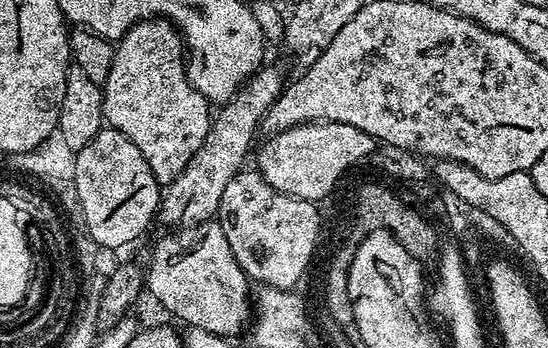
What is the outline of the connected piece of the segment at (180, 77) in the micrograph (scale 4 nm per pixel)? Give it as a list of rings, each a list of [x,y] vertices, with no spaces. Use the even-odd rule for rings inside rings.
[[[168,19],[140,20],[138,24],[130,26],[125,35],[116,41],[111,74],[107,74],[101,97],[105,124],[119,130],[124,136],[131,138],[135,146],[139,146],[139,154],[147,158],[151,174],[155,174],[158,184],[162,186],[167,186],[175,182],[175,178],[179,178],[187,162],[190,162],[191,156],[203,146],[204,139],[207,138],[211,105],[204,94],[189,80],[187,52],[183,47],[182,33]]]

